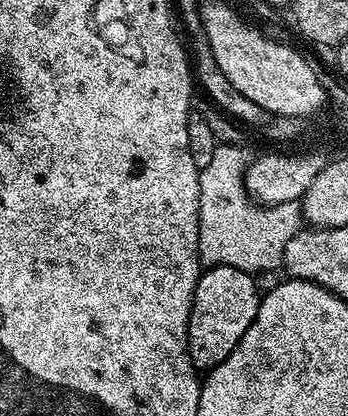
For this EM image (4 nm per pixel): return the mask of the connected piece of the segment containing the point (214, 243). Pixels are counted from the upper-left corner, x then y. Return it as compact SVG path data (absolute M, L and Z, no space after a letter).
M220 145L212 161L201 167L200 237L198 262L203 268L231 267L255 273L282 267L282 254L292 237L303 226L302 208L298 203L259 205L246 193L248 154L242 147Z

